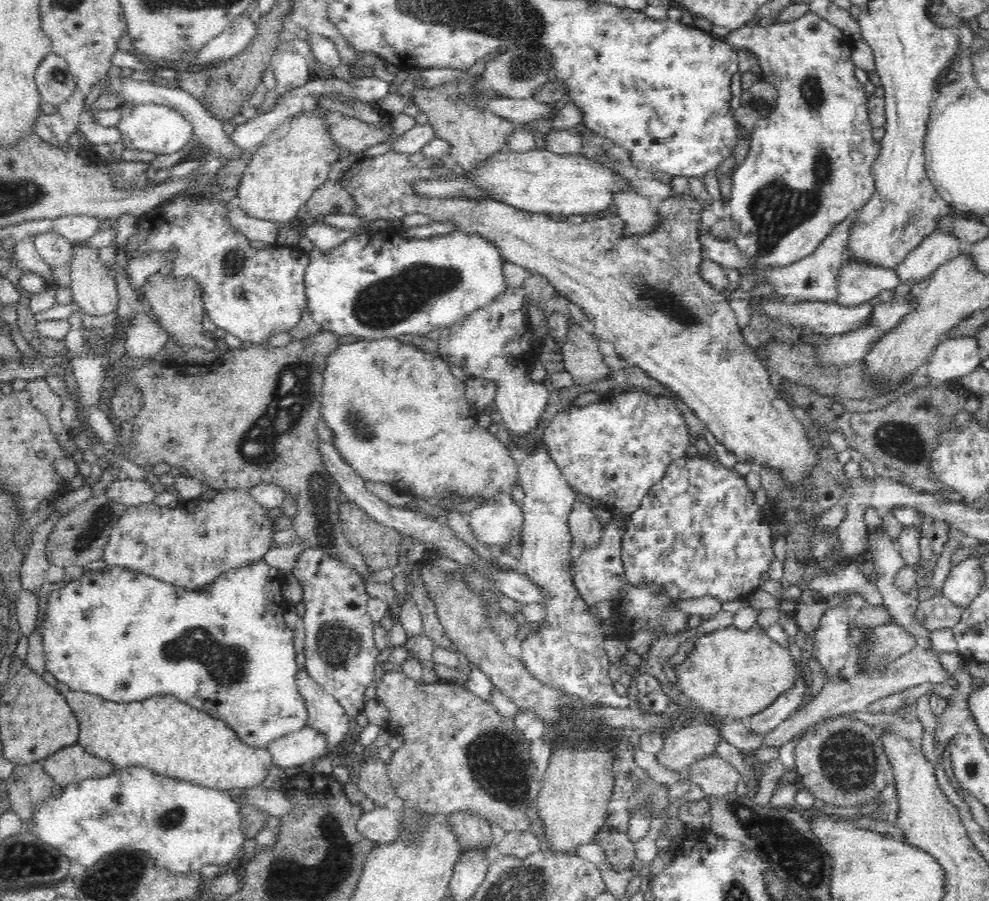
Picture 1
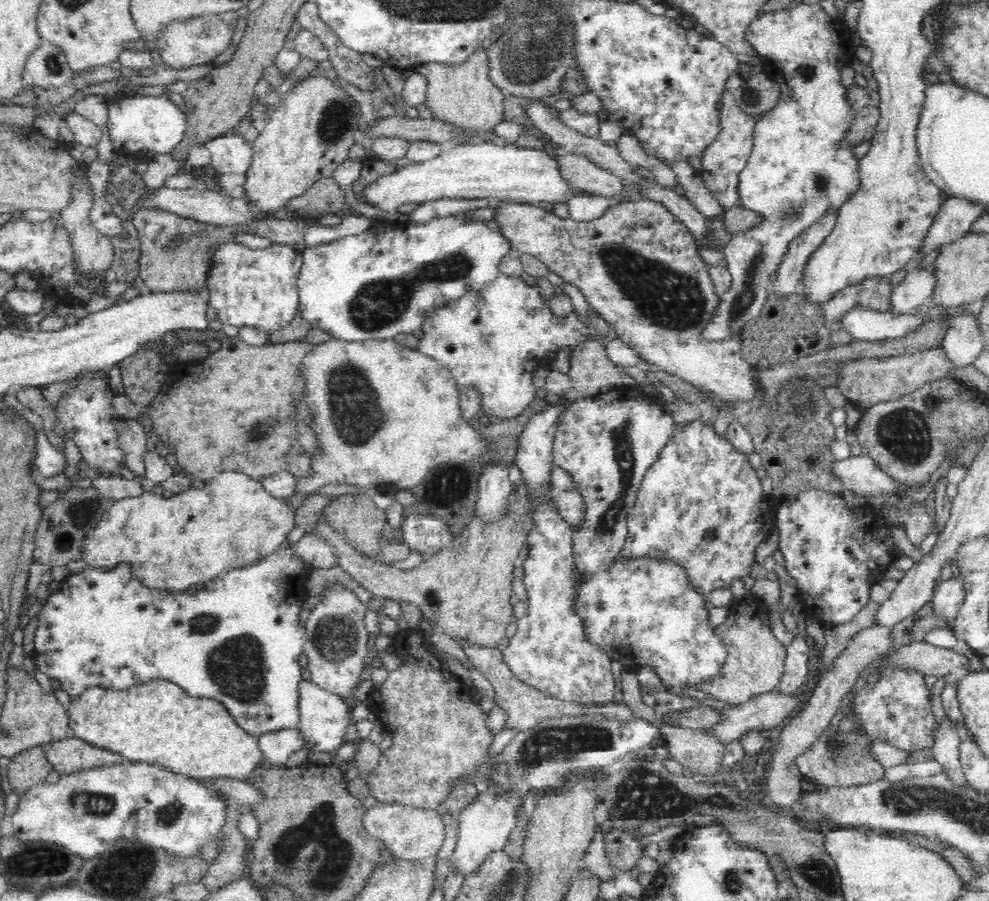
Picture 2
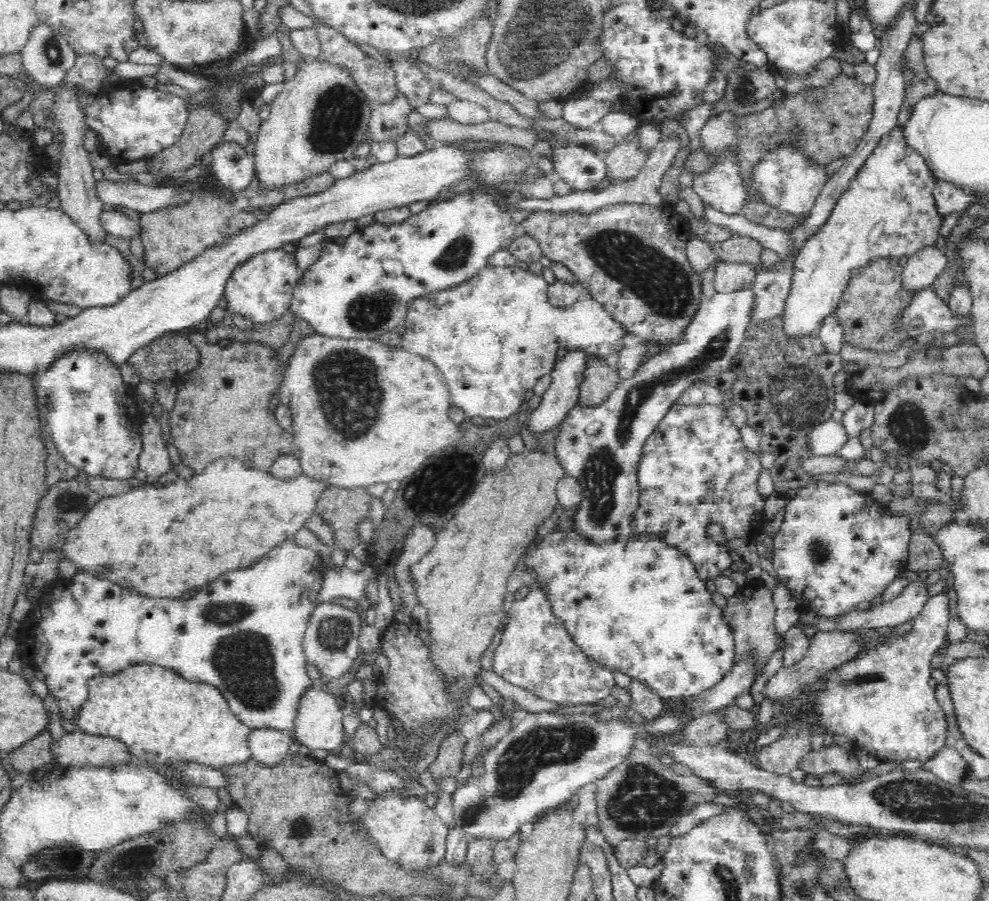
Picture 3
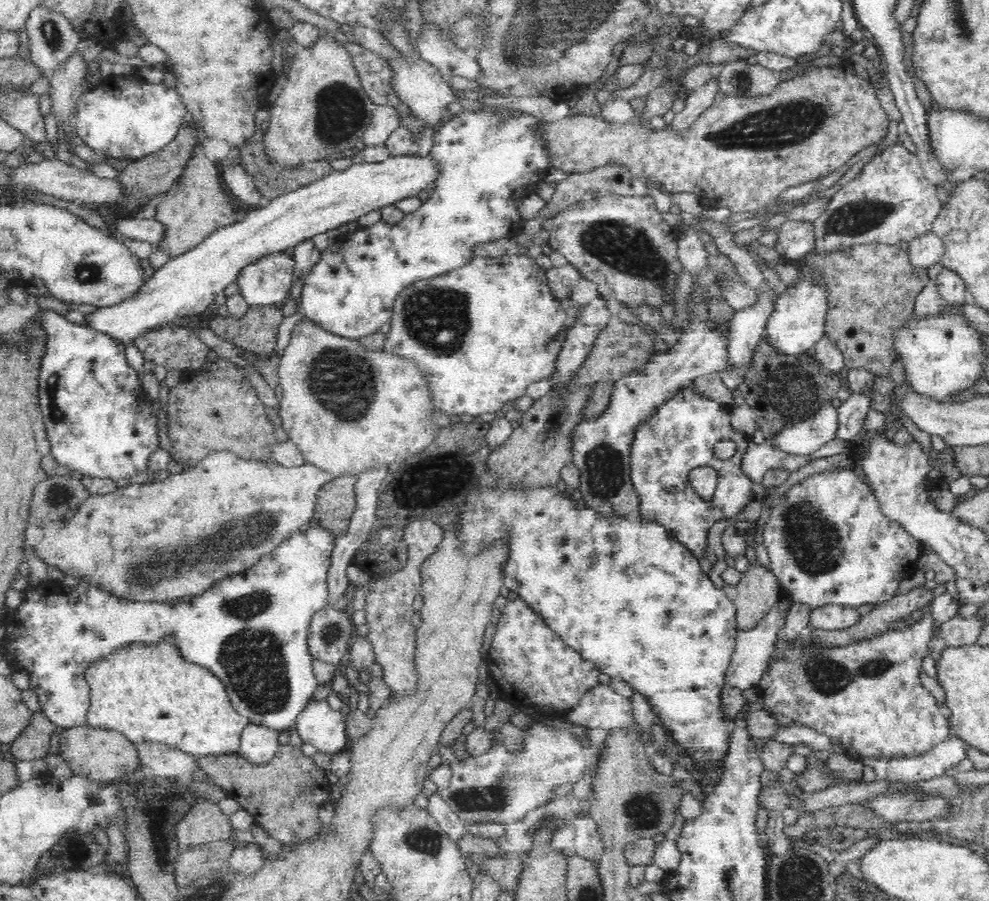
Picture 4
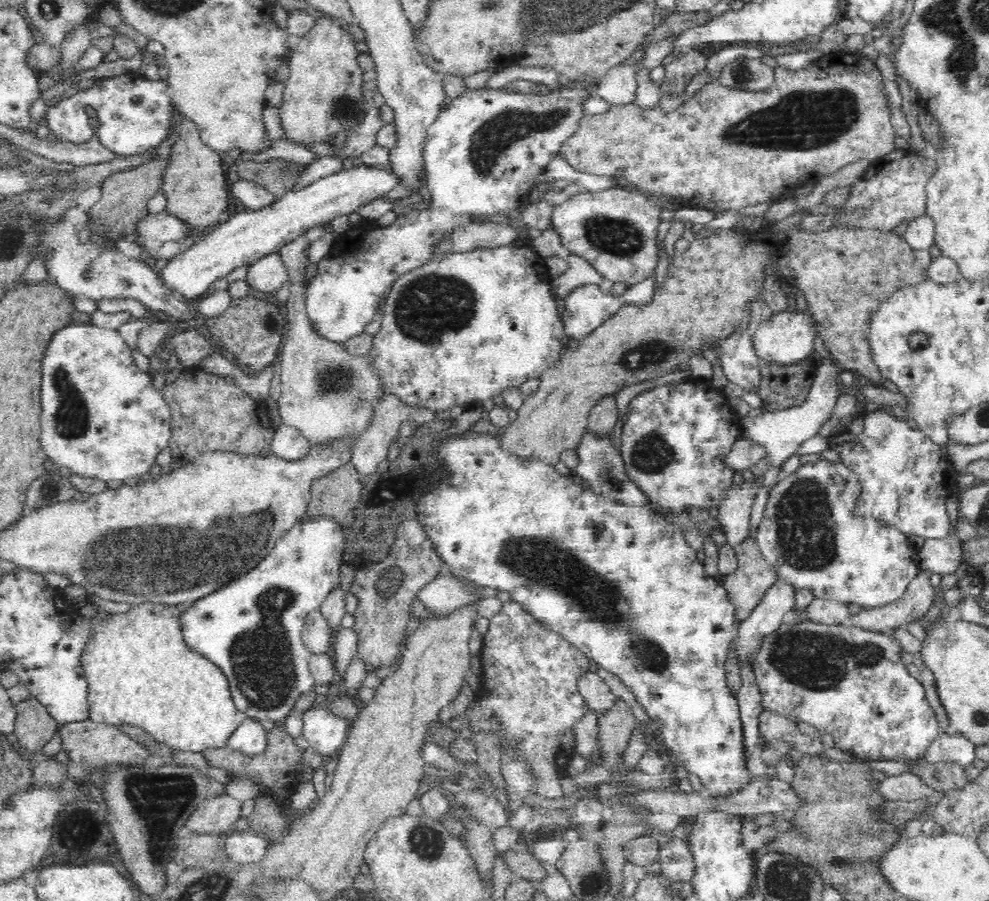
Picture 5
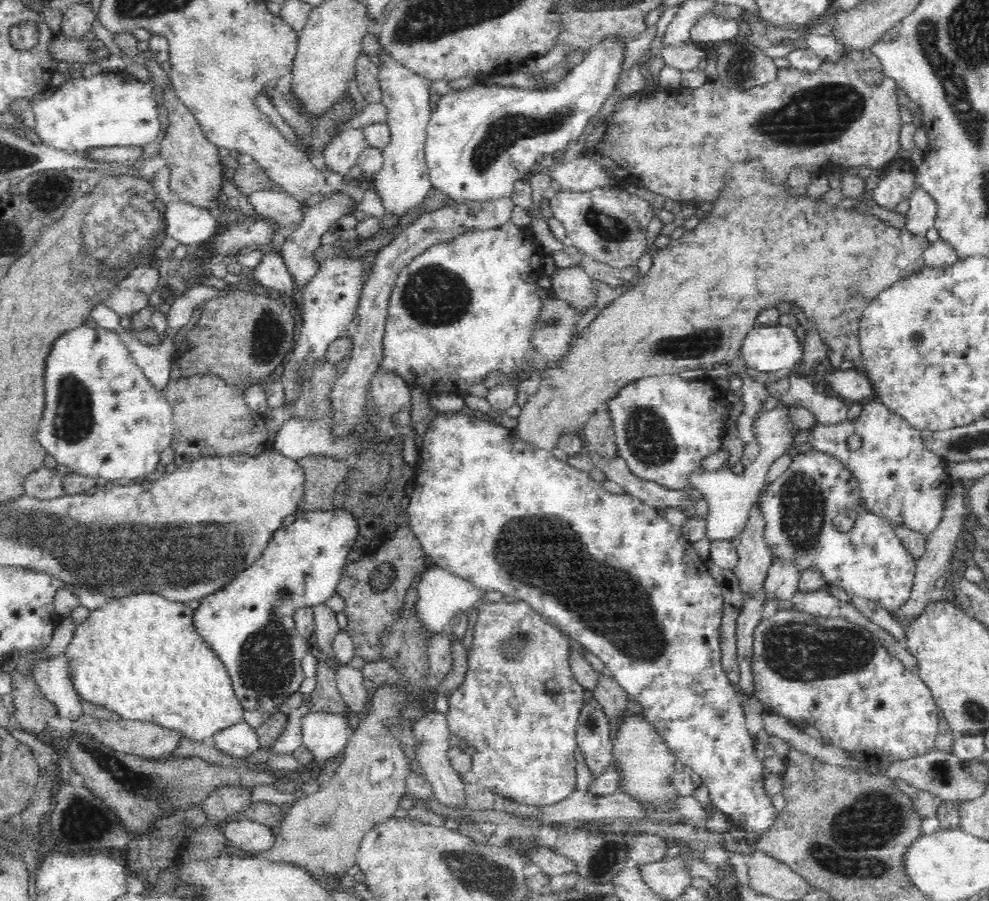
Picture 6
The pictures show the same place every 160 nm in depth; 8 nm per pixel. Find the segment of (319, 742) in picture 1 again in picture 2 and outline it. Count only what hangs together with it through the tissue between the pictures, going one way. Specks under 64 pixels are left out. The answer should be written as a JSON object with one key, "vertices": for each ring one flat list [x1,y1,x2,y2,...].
{"vertices":[[297,728,278,729,258,737,262,758,272,765,284,766,293,754,306,747,304,737]]}

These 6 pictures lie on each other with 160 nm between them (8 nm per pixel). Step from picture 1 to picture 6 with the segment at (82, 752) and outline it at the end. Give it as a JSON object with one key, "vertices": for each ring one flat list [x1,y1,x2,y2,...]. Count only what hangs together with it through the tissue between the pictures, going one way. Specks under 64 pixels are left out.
{"vertices":[[82,713,73,722,73,734,90,733,98,742,118,750,140,756,144,759,166,759,178,748,184,733,172,727,164,727,160,723,148,721,148,719,102,719]]}

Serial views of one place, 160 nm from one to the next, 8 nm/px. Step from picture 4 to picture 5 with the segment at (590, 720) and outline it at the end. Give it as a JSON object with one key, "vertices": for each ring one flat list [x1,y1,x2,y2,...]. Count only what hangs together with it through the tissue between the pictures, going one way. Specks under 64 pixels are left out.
{"vertices":[[590,670,578,678,578,689,579,694,588,703,588,708,594,709,598,716,607,711,616,698,597,672,590,672]]}

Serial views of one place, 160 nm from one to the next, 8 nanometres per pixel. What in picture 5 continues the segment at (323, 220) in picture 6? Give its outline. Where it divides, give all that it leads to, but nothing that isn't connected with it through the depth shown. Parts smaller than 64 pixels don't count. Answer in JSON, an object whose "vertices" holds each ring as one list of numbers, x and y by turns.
{"vertices":[[330,222,322,223,321,225,310,227,305,233,293,238,288,244,281,246,280,253,281,259,288,270,288,282,290,282,290,294,287,302,282,304,287,319,285,340,279,354,279,360,272,362,258,373,248,375,238,367,238,364,229,358,225,353,210,352,200,362,199,367,208,374,215,374,224,378,231,378,240,390,243,390,250,398,254,400,266,400,270,394,270,382,274,377,274,373,279,370,281,374,281,397,277,400,280,417,282,423,288,426,296,427,299,432,304,433,312,445,314,443,327,443,336,437,343,437,348,433,352,433,354,437,358,438,359,434,368,426,370,418,372,418,372,403,378,398,382,397,385,392,381,391,380,383,375,377,375,368,371,367,371,356,354,356,348,354,343,349,343,343,328,342,317,336,313,332,312,325,310,324,305,306,306,306,306,288,308,285,308,266,310,266,310,254,308,248,312,242,324,236,326,232,330,231]]}

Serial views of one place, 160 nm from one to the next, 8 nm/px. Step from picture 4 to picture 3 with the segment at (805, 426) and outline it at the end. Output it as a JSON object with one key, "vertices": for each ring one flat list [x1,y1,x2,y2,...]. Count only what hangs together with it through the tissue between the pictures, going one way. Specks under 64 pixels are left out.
{"vertices":[[824,420,813,426,805,443,812,455,833,455,848,440,844,425,836,420]]}

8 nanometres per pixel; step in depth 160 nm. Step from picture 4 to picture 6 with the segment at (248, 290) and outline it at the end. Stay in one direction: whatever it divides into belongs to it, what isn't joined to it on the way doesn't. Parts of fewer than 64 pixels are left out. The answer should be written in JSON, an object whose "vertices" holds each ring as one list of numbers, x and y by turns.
{"vertices":[[277,248,264,254,262,262,253,272,253,277,260,285,279,290,286,297,292,295,292,292,296,290,295,276,288,270,287,264]]}

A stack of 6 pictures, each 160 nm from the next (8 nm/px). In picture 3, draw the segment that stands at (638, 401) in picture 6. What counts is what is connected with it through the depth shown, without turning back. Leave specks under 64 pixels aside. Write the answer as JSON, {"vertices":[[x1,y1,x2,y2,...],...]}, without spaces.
{"vertices":[[676,403,666,412,666,416,644,441,637,464,639,483,639,507,634,514,631,532,656,533,668,545,684,551,704,582,722,575,732,565,732,559,724,545,708,538,708,526,716,524,722,528,722,536,727,541,750,539,758,531,754,527,756,509,764,507,765,499,757,491,757,478,761,469,756,451,748,450,741,437,740,429,728,418,726,406,712,403]]}

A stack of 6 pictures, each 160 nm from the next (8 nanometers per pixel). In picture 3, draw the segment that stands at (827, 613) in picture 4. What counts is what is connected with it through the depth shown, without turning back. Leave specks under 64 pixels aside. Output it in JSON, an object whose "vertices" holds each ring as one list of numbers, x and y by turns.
{"vertices":[[910,582,901,592,901,594,890,601,876,601,869,610,850,610,848,614,840,616,816,616,812,620,814,631,832,632,832,631,854,631,858,629,879,629,896,628,906,622,912,622,925,607,925,602,929,600,927,593,927,582]]}

